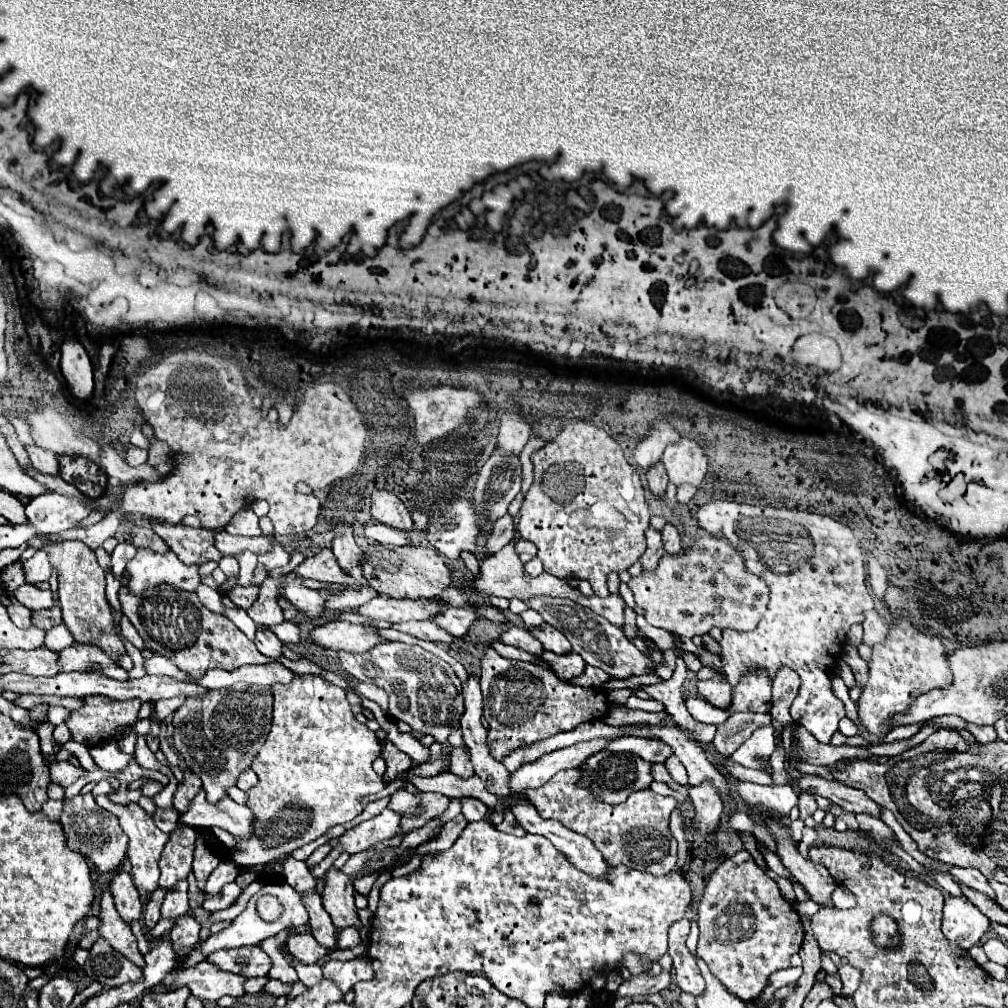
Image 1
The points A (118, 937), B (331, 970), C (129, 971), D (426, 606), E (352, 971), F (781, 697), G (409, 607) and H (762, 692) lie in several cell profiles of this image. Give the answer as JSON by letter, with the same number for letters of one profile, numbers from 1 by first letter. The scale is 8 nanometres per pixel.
{"A":1,"B":2,"C":3,"D":4,"E":2,"F":5,"G":4,"H":6}

